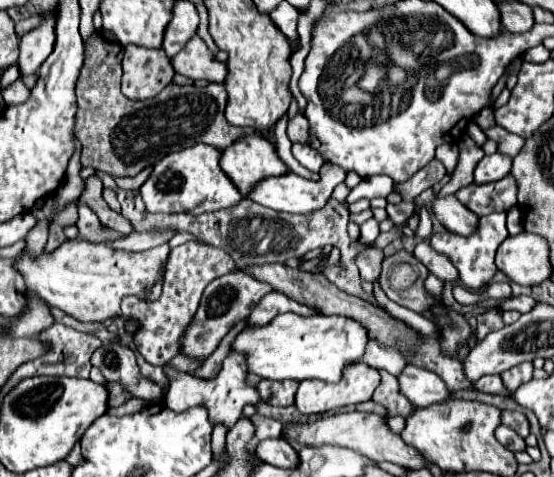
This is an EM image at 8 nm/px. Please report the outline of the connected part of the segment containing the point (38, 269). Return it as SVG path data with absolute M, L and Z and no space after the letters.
M77 236L73 240L63 242L55 252L47 254L43 252L37 260L29 258L29 252L25 250L21 260L17 262L17 270L23 274L29 292L37 292L47 304L63 310L65 314L73 316L79 322L99 322L103 324L109 318L121 318L121 298L123 296L139 296L147 286L153 286L163 270L163 264L169 256L169 244L163 244L159 248L147 250L147 252L123 252L113 250L107 244L91 244L89 240Z

